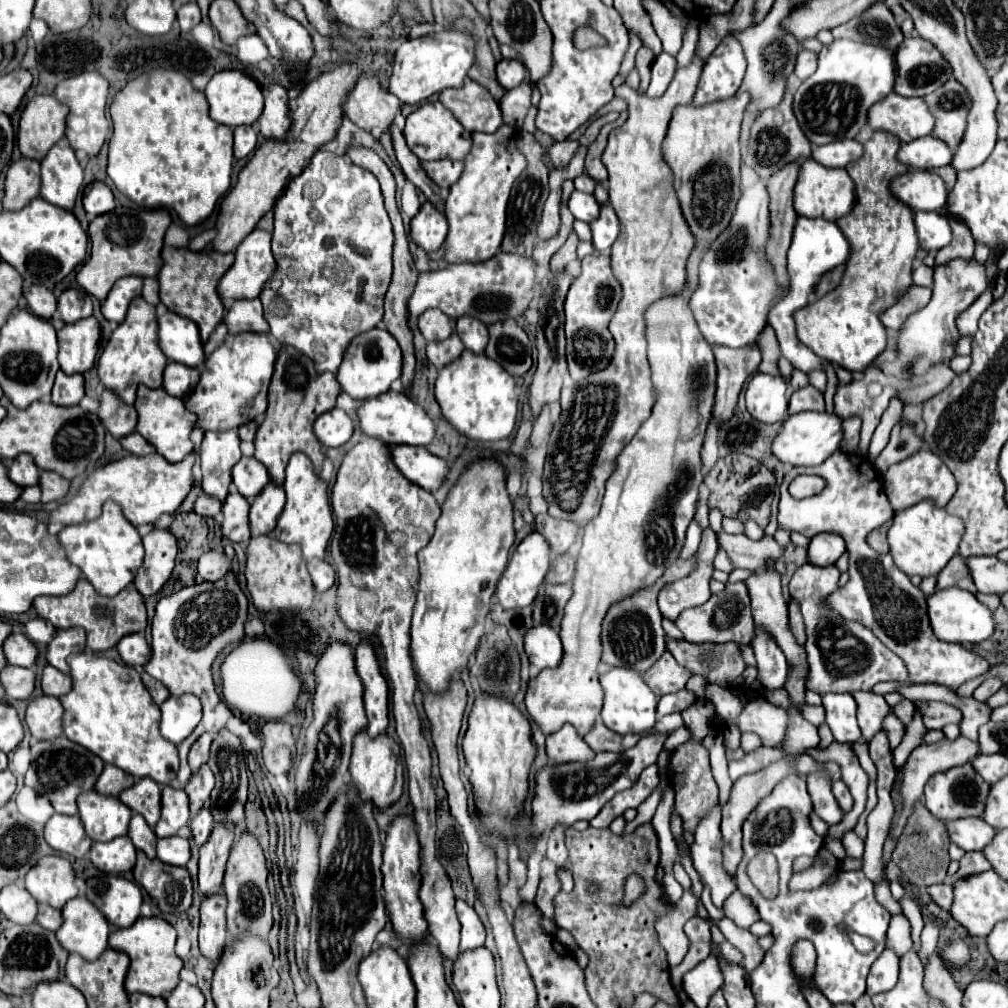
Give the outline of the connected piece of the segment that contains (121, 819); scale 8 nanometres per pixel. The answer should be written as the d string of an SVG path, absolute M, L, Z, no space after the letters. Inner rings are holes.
M90 790L78 796L78 810L86 834L94 842L108 842L110 838L118 838L128 832L132 812L124 802L120 802L120 798L110 798Z

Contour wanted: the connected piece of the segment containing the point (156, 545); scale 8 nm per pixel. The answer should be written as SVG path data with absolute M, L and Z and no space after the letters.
M154 526L152 532L142 538L142 542L144 542L146 558L144 558L144 566L138 570L138 578L134 580L134 586L144 598L148 598L156 594L170 578L176 564L178 546L174 534L158 526Z

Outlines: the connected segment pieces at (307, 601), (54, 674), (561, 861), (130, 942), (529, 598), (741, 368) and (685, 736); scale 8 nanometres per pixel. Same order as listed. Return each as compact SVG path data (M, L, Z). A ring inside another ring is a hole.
M266 534L262 538L250 538L246 556L247 588L258 610L268 612L280 608L310 608L314 600L314 584L298 546L278 542L274 536Z
M46 666L40 684L44 694L60 698L62 694L66 694L66 690L70 690L70 674L62 674L54 666Z
M556 826L554 832L548 834L548 846L546 846L546 856L556 864L556 866L566 866L568 850L564 846L564 826Z
M140 916L130 928L122 928L110 934L110 946L130 956L130 968L124 982L127 994L144 992L150 996L166 996L170 994L170 990L174 990L174 986L178 986L178 972L182 970L182 960L174 952L174 942L176 930L172 928L172 924L156 916Z
M532 532L528 534L518 548L514 550L500 582L496 588L496 600L504 606L504 608L518 608L518 606L530 606L538 594L540 584L544 582L544 576L548 572L548 558L550 558L550 546L546 542L546 538L542 538L540 532Z
M756 344L744 346L742 350L730 350L726 346L712 346L718 366L716 378L716 400L712 408L712 422L722 424L732 418L738 394L744 380L754 374L760 366L760 348Z
M678 728L678 730L670 732L670 736L668 736L668 740L666 740L666 748L668 748L668 750L674 750L674 748L678 748L680 744L686 744L686 742L690 742L690 730Z

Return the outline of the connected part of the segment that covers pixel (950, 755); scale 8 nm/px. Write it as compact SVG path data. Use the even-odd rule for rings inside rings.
M958 736L956 740L942 738L942 740L936 742L936 744L924 744L924 742L922 742L918 748L914 748L914 752L910 754L910 758L908 758L906 764L904 764L904 778L902 778L902 786L900 786L900 792L902 792L902 796L904 796L904 810L902 810L898 816L892 818L892 822L894 822L894 826L892 826L892 834L894 834L896 838L900 836L902 828L906 826L908 816L912 814L912 806L914 806L914 802L922 796L924 784L928 782L928 778L930 778L932 774L936 774L936 772L944 772L944 770L950 770L950 768L954 768L954 766L962 766L962 764L970 762L974 756L978 756L978 752L980 752L978 742L970 742L968 738L962 738L962 736Z

